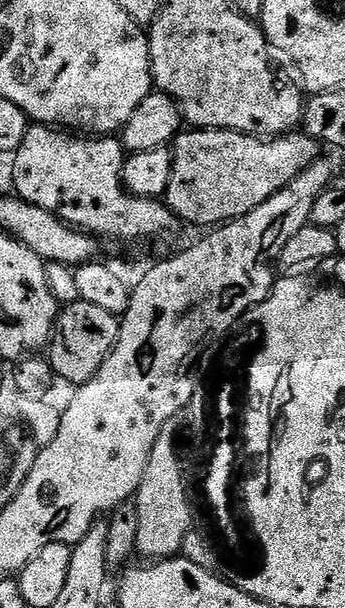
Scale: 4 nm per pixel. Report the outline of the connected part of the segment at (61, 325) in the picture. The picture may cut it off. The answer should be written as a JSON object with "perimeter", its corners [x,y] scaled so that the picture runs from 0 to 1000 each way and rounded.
{"perimeter":[[[232,493],[186,503],[165,516],[165,538],[154,544],[154,559],[136,574],[136,592],[154,602],[157,615],[188,627],[203,627],[212,637],[246,633],[299,604],[299,597],[322,584],[345,558],[351,531],[342,521],[322,518],[322,512],[275,505],[275,498]]]}

